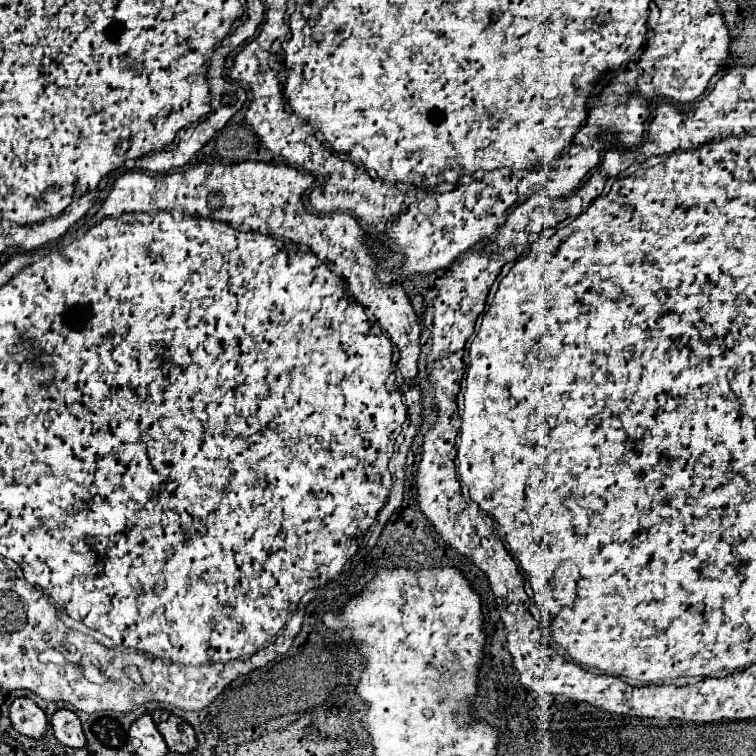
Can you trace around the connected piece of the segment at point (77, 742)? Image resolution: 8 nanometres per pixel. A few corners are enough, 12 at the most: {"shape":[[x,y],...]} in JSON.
{"shape":[[74,711],[52,715],[52,733],[68,747],[86,745],[80,719]]}

